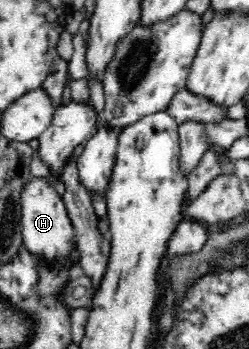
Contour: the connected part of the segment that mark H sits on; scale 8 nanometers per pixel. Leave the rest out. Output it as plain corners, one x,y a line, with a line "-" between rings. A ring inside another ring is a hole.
33,177
21,191
22,244
46,261
74,261
77,264
76,236
61,195
47,177

